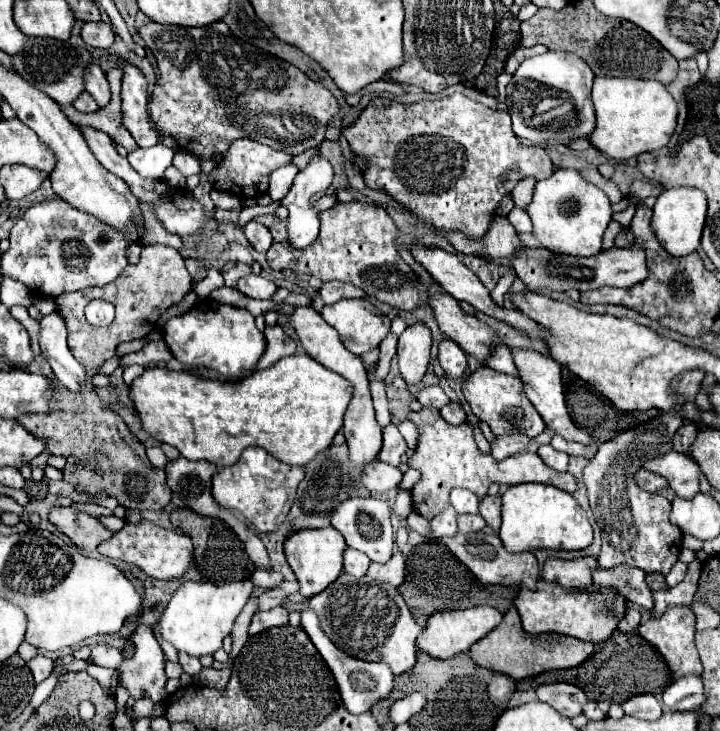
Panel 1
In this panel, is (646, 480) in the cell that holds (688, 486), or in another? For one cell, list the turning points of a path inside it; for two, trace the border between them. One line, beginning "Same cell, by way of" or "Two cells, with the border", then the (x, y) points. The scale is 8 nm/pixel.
Two cells, with the border (642, 468), (645, 468), (646, 470), (648, 470), (648, 472), (653, 472), (658, 476), (663, 476), (666, 479), (667, 486)

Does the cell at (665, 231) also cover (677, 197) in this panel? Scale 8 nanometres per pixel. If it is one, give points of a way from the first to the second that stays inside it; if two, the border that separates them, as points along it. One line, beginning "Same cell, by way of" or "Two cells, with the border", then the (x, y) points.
Same cell, by way of (669, 211)

